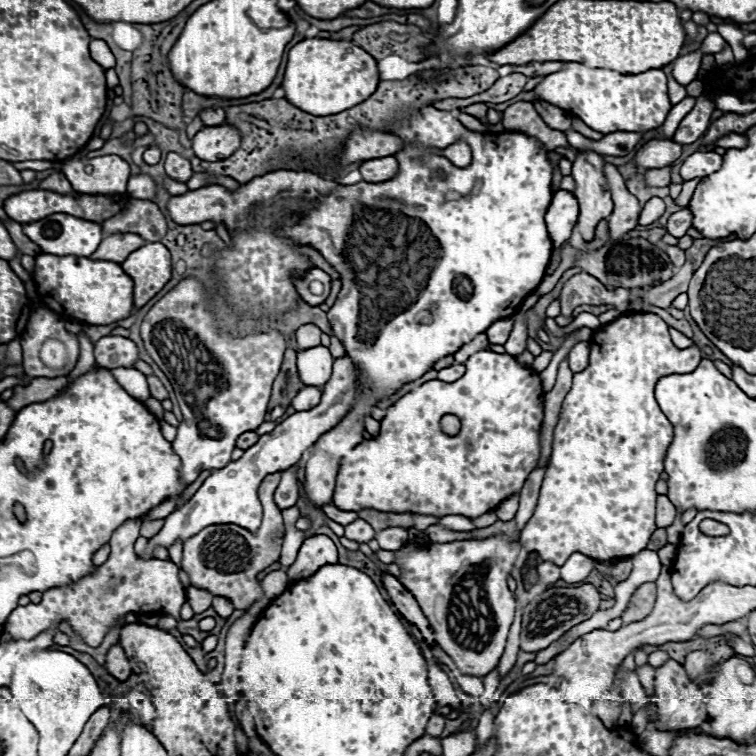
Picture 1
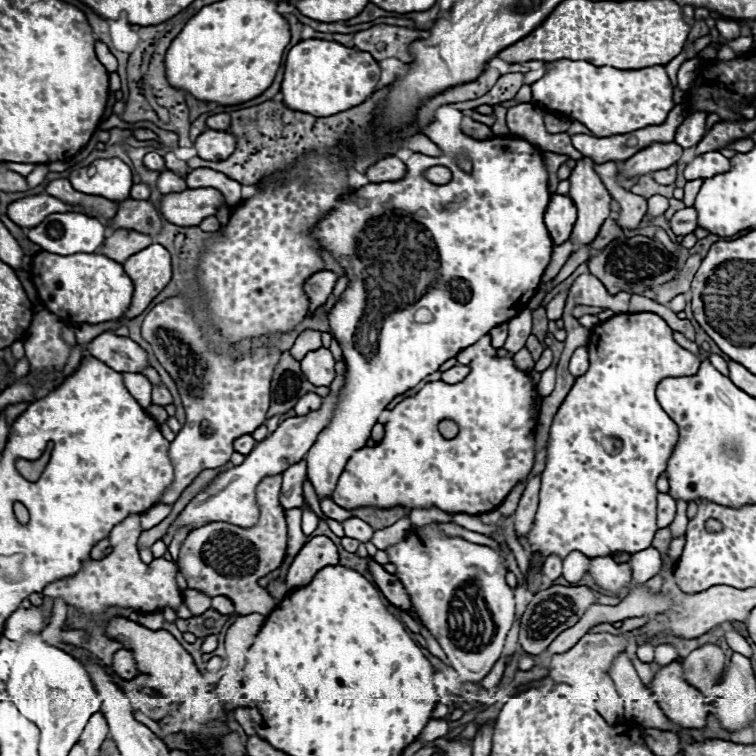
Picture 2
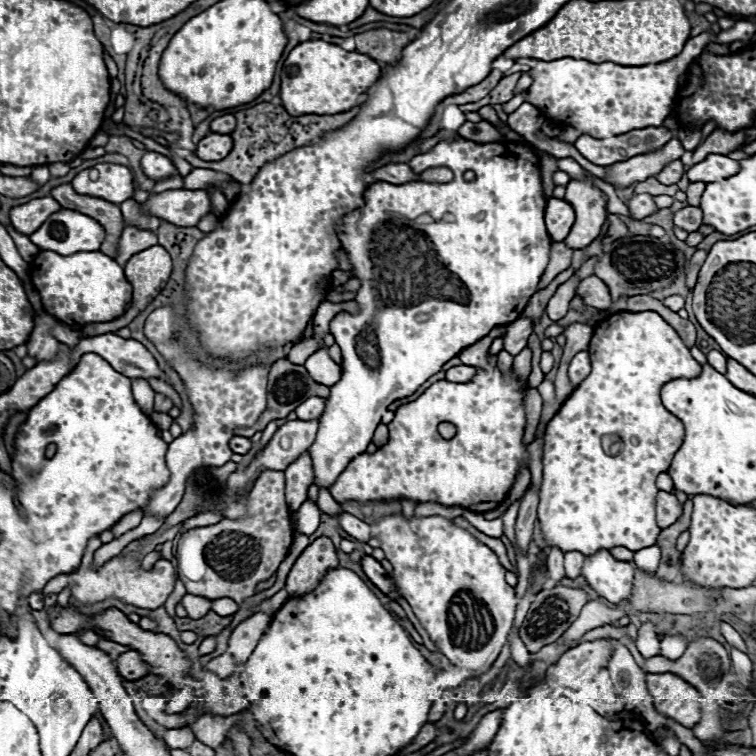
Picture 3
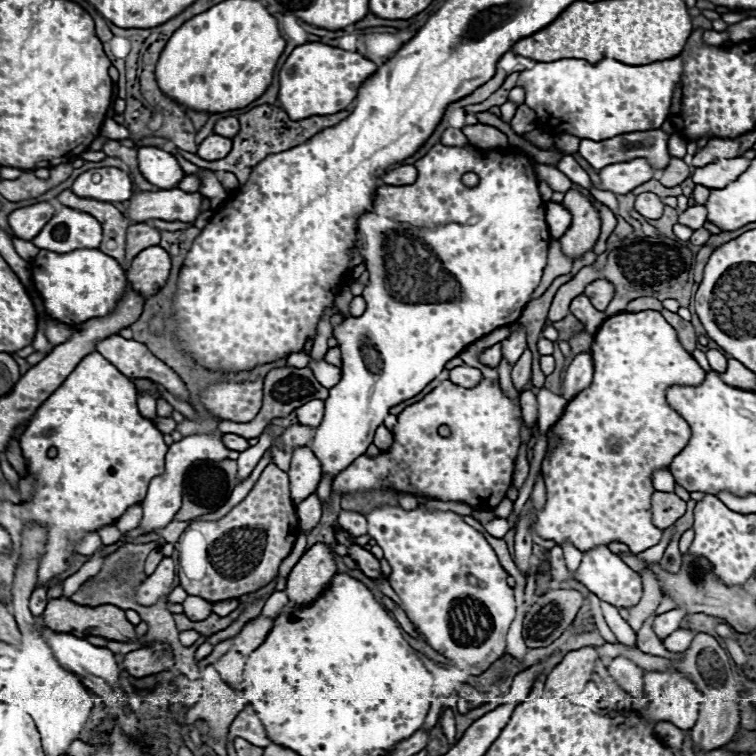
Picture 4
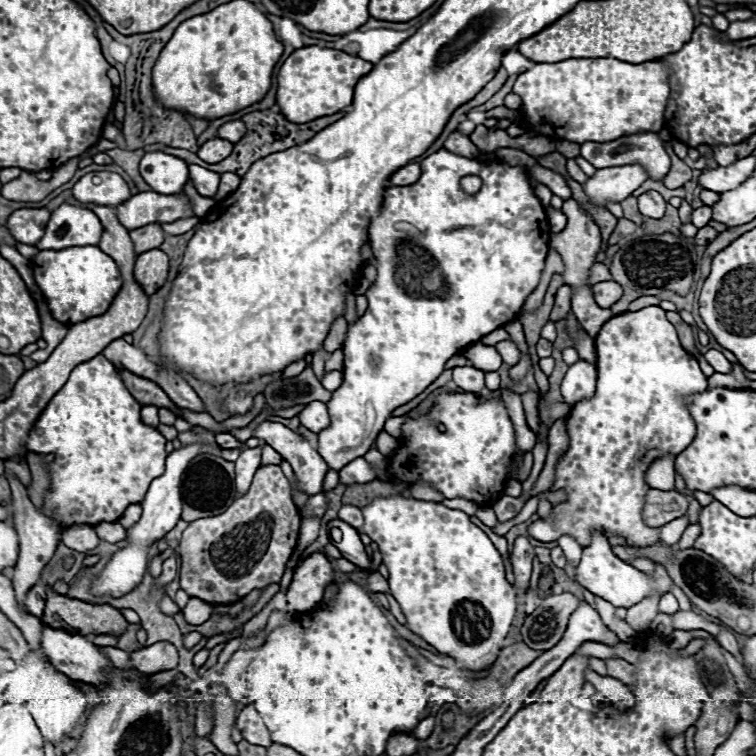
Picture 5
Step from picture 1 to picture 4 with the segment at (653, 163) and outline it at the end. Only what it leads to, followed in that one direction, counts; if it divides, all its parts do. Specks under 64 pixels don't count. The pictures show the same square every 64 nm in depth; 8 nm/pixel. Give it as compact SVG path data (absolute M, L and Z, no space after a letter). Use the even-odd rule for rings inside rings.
M672 134L670 140L668 140L668 150L670 150L672 156L676 156L676 158L684 158L684 156L686 156L686 142L684 142L680 136ZM642 158L622 162L622 164L614 164L614 166L606 166L598 172L600 190L622 196L622 194L632 192L640 184L648 182L654 176L654 172L656 170Z

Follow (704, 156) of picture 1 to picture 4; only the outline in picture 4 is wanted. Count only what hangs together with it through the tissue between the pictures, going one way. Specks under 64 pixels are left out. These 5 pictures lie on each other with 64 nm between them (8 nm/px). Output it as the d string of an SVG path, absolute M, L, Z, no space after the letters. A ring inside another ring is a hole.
M732 158L732 160L722 160L722 162L712 162L708 166L696 168L692 174L692 180L700 186L706 188L722 188L734 182L738 174L744 174L750 166L748 158Z

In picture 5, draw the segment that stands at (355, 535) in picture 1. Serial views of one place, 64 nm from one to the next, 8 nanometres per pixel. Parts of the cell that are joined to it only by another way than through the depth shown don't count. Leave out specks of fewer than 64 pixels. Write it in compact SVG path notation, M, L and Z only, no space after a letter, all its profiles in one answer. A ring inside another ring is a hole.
M352 504L342 506L342 508L340 508L340 512L338 512L338 518L340 518L340 520L344 520L344 522L348 522L350 526L354 526L356 530L360 530L360 528L362 528L362 524L364 524L364 518L362 518L360 508L358 508L358 506L352 506Z

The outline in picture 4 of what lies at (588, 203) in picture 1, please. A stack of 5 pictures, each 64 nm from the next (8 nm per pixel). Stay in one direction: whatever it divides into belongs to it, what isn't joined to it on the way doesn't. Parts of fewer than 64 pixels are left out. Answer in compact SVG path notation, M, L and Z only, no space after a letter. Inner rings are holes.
M574 188L566 192L562 206L566 206L566 210L572 214L572 224L566 234L558 238L558 242L562 252L574 262L596 246L600 236L600 218L592 202Z

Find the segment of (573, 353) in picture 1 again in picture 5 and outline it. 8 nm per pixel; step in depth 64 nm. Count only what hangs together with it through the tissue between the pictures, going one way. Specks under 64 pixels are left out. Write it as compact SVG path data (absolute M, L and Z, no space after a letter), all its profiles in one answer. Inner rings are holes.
M578 360L576 364L572 364L562 380L564 402L574 406L586 398L592 398L596 390L596 380L598 380L598 374L594 364L588 364L584 360Z

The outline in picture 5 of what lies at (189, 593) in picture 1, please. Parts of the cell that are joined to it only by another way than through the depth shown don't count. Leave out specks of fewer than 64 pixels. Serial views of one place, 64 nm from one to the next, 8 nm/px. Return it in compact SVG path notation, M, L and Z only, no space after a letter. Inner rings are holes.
M190 598L190 602L182 610L182 614L184 614L184 620L188 624L202 624L202 622L206 622L210 618L212 610L214 610L212 604L208 604L208 602L200 600L200 598Z

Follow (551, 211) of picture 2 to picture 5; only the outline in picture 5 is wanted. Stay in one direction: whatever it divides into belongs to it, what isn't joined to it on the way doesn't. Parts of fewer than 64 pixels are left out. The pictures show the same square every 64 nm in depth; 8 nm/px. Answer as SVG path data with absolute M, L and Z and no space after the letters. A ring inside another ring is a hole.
M552 210L548 214L548 222L550 222L550 230L552 232L560 232L566 226L566 216L560 210Z

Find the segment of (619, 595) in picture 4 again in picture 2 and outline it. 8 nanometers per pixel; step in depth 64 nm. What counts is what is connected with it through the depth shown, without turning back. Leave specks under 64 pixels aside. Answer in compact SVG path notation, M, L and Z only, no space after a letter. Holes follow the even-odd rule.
M598 556L590 560L588 574L594 578L594 582L608 592L608 596L618 596L632 580L632 568L630 564L618 564L612 560L612 556Z

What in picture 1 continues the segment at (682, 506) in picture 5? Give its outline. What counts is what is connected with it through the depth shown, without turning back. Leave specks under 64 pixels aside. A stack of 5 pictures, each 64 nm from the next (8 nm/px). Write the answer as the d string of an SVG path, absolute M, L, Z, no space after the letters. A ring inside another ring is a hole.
M658 496L658 506L656 506L656 526L658 528L666 528L672 524L676 516L676 508L674 504L668 500L668 496Z

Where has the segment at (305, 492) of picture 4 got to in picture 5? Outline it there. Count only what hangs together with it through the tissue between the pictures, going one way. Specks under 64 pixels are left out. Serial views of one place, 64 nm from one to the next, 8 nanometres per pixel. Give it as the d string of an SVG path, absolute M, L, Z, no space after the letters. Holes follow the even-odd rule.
M268 420L260 422L254 428L254 436L270 444L278 454L282 454L284 460L290 462L298 480L298 488L302 492L310 496L324 492L322 486L324 486L324 476L328 472L328 466L324 458L318 454L318 450L312 448L306 438L292 432L284 424L268 422Z

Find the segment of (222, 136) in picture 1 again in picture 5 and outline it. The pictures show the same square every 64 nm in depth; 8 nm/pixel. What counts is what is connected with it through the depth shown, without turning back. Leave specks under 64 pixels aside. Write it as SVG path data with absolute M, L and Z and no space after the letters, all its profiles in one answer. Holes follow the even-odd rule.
M214 138L214 140L208 140L206 144L200 146L198 150L198 158L202 158L204 162L208 164L214 164L214 162L222 162L222 158L228 158L232 154L232 144L228 140L222 140L222 138Z

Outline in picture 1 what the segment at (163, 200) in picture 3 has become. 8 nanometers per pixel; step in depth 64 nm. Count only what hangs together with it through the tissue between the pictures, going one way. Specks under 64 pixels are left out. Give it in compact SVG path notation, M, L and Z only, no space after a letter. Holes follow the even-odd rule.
M432 106L422 108L420 114L406 114L392 126L392 134L400 136L406 142L416 142L414 146L406 146L396 154L400 164L396 178L430 178L434 170L442 168L446 174L462 174L462 178L474 178L470 194L462 194L462 198L446 198L434 206L430 204L430 210L418 210L418 206L410 206L410 202L390 202L390 198L378 198L378 194L374 194L372 182L342 186L312 172L276 170L266 176L254 178L248 184L242 184L234 194L230 194L222 186L204 186L198 190L188 190L180 196L172 196L166 206L170 218L174 222L182 222L182 226L186 226L186 222L200 224L204 220L212 220L216 224L226 224L228 232L232 232L250 224L248 212L254 202L268 204L284 192L316 192L324 196L324 200L320 200L308 216L298 220L294 226L286 224L282 232L292 240L298 240L300 244L316 248L340 272L342 290L334 306L328 310L328 320L334 336L344 344L346 354L354 358L358 374L362 374L362 386L358 386L360 394L356 396L352 408L334 428L322 434L310 450L304 492L306 500L312 506L332 502L340 460L354 446L358 446L358 442L364 440L364 420L366 416L372 416L372 408L380 400L396 394L404 384L422 378L444 356L456 354L464 344L472 342L478 334L484 334L496 320L514 316L524 298L530 296L542 282L546 266L550 262L550 254L554 250L544 224L544 214L552 200L552 164L548 160L548 150L540 140L530 138L522 132L502 132L498 136L476 134L472 130L466 130L458 120L448 120L442 110L436 110ZM458 140L466 140L472 148L472 164L468 168L456 168L448 158L434 156L428 150L444 150ZM420 310L428 310L432 314L432 322L420 322Z

